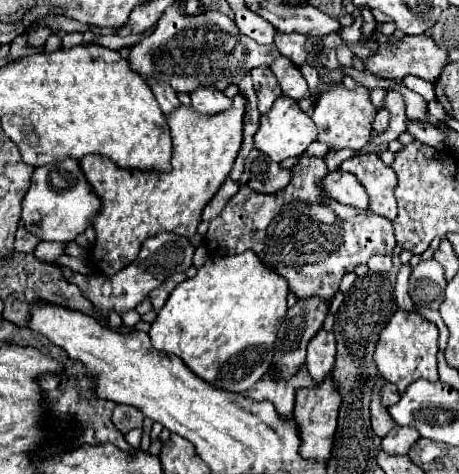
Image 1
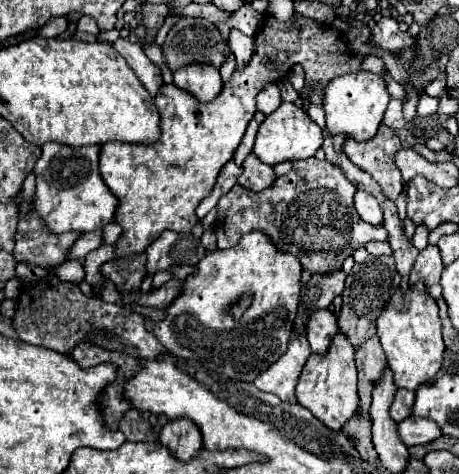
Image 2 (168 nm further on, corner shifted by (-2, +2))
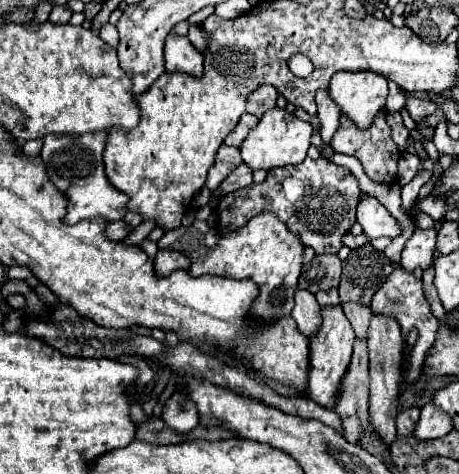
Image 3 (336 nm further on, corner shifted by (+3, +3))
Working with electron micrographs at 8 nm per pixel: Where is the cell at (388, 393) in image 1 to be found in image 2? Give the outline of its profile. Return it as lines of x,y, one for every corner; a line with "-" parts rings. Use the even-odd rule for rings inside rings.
396,390
396,396
394,396
392,408
390,408
392,420
402,422
404,418
408,418
412,404
414,404
414,394
412,392
408,392
408,390

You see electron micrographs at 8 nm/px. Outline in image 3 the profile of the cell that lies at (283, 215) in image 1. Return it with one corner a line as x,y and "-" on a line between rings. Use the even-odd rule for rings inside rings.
307,157
299,165
271,169
263,183
253,183
251,187
243,187
235,193
221,197
217,207
219,231
221,235
227,235
243,227
251,217
263,211
271,211
283,223
287,223
293,233
299,233
303,245
313,247
315,253
337,253
343,245
341,237
355,223
355,209
359,197
359,183
349,169
321,157

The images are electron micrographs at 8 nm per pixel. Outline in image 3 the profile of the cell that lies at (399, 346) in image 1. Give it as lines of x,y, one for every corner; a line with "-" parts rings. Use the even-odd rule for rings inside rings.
395,269
387,281
379,287
379,291
373,295
373,301
371,301
371,311
379,313
379,315
387,315
387,317
393,317
399,325
401,325
401,333
407,335
411,327
417,327
419,329
419,339
417,343
411,347
409,351
409,371
407,371
407,383
413,383
415,379
419,379
421,375
421,367
423,367
423,361
429,353
429,349
433,347
433,341
435,341
435,333
437,333
437,327
439,327
439,321
435,319
435,315
431,313
429,309
429,303
423,295
423,283
421,283
421,273
419,271
413,271
409,273
407,269

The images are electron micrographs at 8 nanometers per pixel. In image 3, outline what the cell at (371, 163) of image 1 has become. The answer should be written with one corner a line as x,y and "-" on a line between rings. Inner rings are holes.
381,109
371,127
359,131
353,123
349,123
349,119
345,115
341,115
339,121
339,131
335,133
335,139
331,139
331,147
335,153
343,153
343,155
353,155
361,161
365,173
369,175
369,179
377,181
377,183
393,183
397,177
397,161
401,157
397,145
391,139
391,127
387,123
387,109

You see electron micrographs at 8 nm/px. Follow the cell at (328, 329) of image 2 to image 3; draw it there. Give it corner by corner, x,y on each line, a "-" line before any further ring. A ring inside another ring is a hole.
297,289
295,291
295,307
291,311
291,317
297,321
299,331
305,335
315,335
315,331
321,325
321,307
313,293

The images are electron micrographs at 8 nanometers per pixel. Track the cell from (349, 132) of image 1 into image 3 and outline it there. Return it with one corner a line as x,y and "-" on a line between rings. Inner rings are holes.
341,71
333,75
329,93
331,99
341,107
341,113
363,129
369,127
375,113
385,107
387,79
383,79
383,75
375,75
373,71

